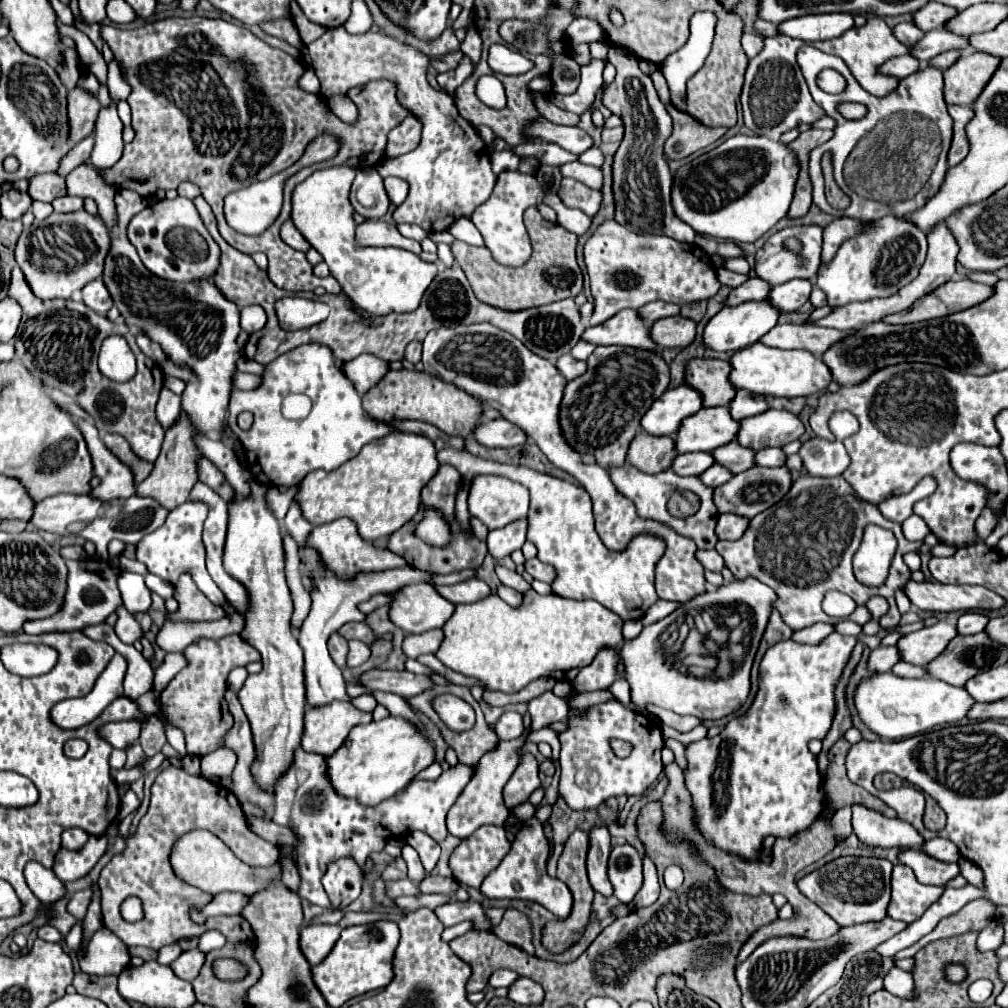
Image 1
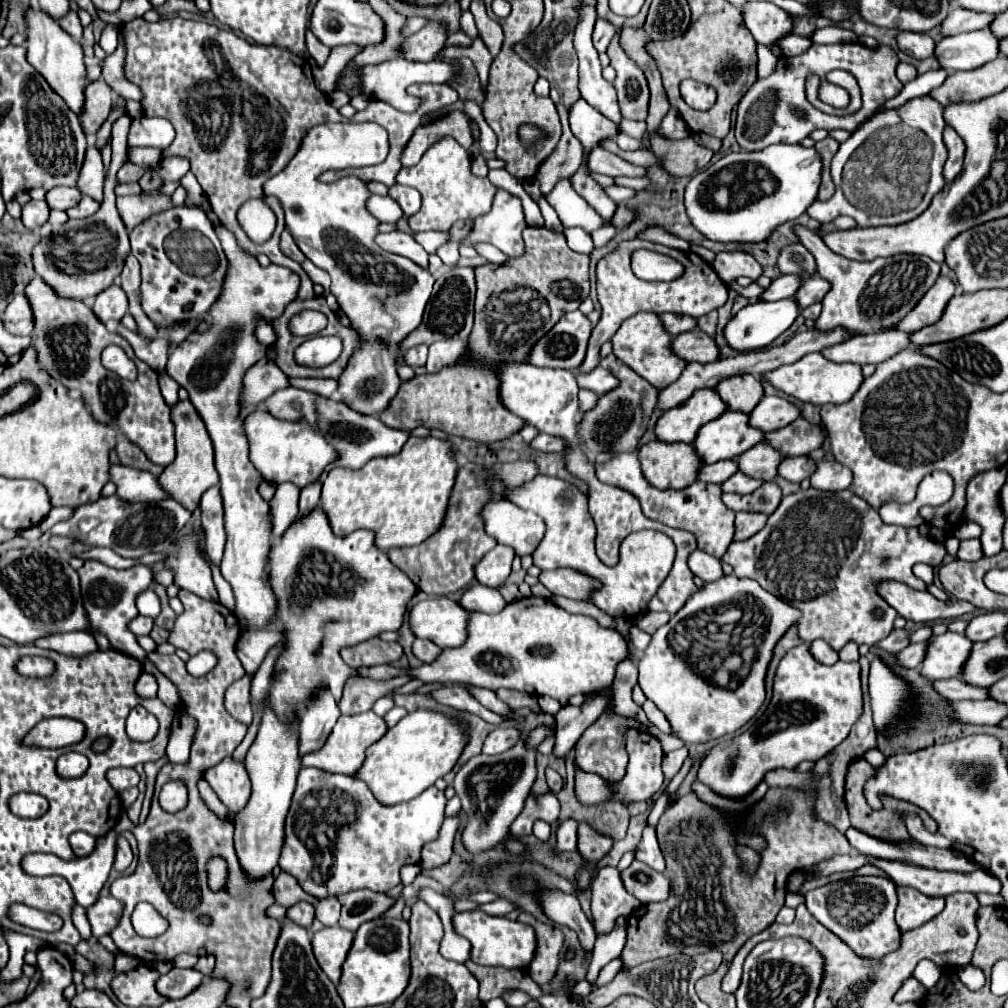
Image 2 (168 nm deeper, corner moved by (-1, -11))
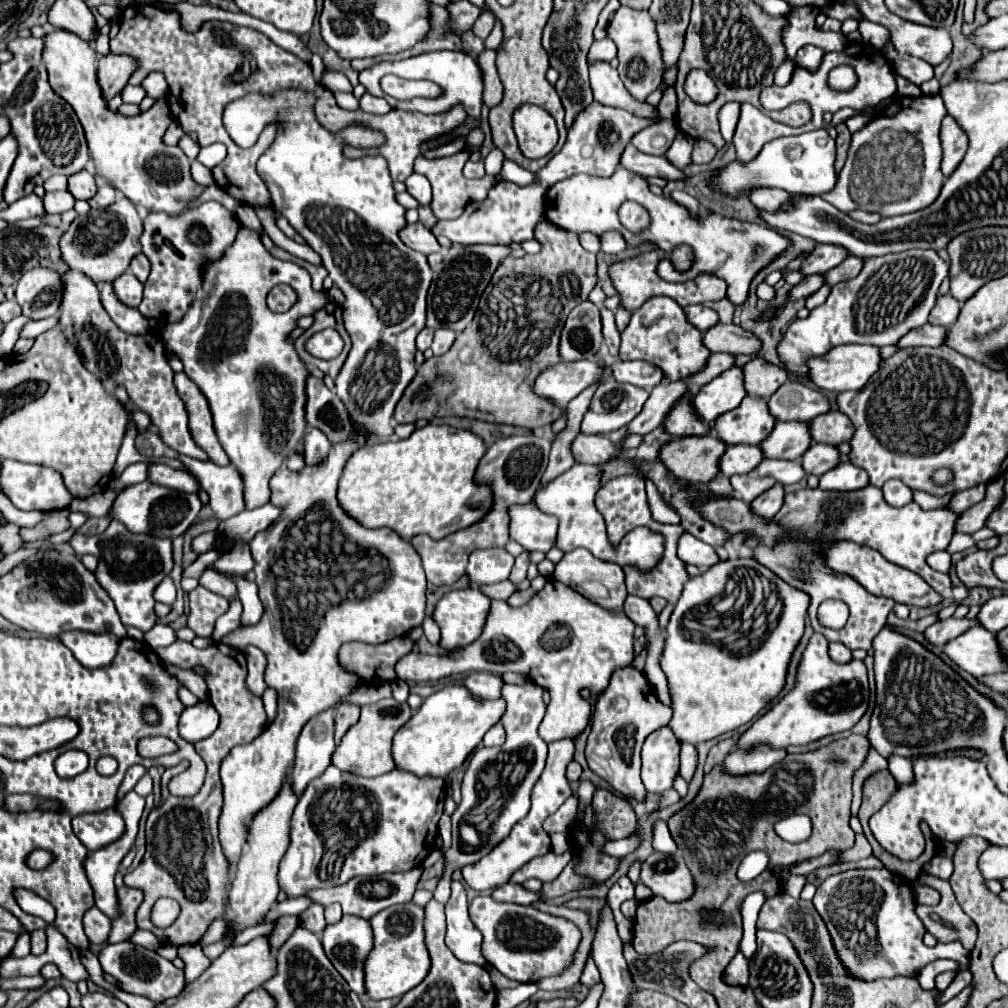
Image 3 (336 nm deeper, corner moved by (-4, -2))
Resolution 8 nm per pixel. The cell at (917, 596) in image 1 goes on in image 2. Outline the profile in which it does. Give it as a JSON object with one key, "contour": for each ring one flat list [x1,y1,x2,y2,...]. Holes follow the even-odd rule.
{"contour":[[881,581,877,593,905,619,929,623,939,619,957,619,975,607,967,601,939,601,929,591,915,591,899,581]]}

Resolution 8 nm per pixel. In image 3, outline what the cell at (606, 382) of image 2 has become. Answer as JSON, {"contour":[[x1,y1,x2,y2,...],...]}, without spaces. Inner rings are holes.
{"contour":[[614,362,612,364,612,376,618,382,628,382,632,386,640,388,654,388,662,382,660,370,652,366,650,362]]}

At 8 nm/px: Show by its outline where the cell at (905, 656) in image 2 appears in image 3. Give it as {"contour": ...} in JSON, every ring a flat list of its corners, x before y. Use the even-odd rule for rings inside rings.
{"contour":[[948,618,948,620,938,620,936,624,932,624,930,628,926,628,924,638,932,644,932,646,944,646,948,640,956,638,958,634,962,634,964,630,968,630,970,626,976,626,976,620,956,620,956,618]]}

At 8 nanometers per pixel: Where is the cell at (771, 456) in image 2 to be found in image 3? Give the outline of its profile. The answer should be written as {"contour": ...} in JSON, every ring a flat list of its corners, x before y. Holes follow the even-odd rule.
{"contour":[[776,422,774,430,760,442,764,458,796,460,812,444,806,422]]}

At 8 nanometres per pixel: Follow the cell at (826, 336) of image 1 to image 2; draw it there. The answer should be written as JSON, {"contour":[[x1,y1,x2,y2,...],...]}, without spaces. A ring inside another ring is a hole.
{"contour":[[887,331,881,335,859,335,847,339,847,343,837,343,821,351,827,359,837,363,883,363,885,359,897,355,911,345,909,333]]}

